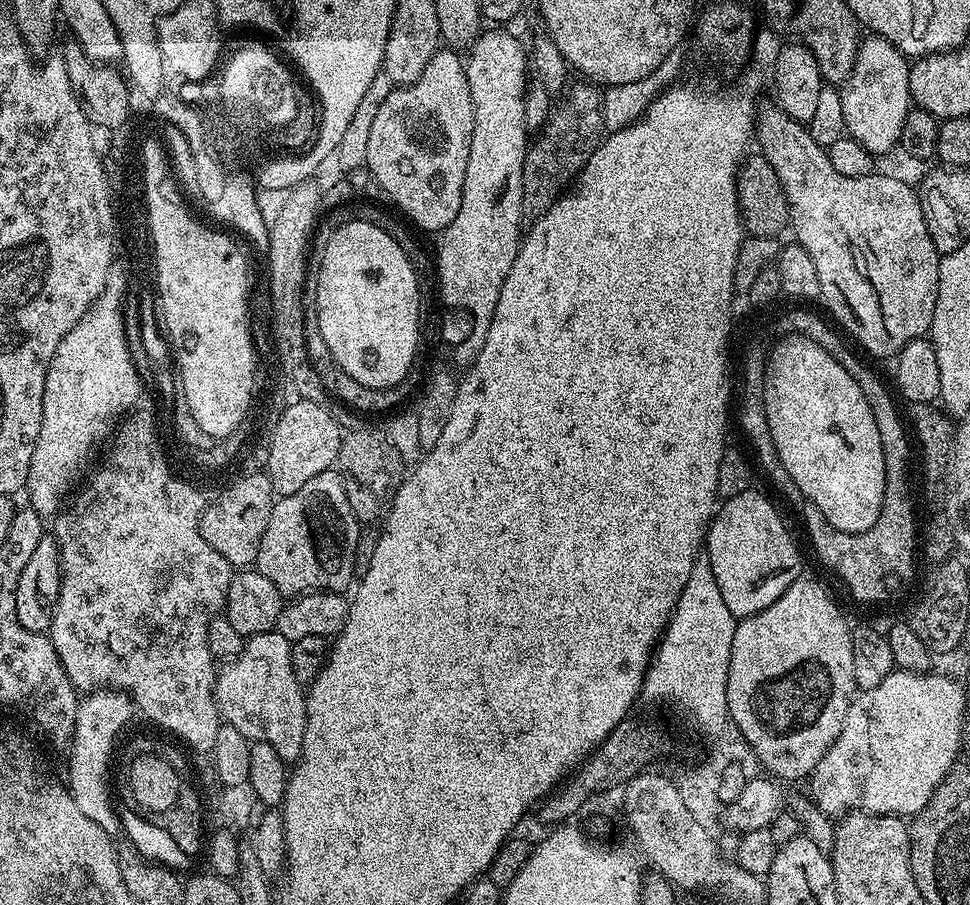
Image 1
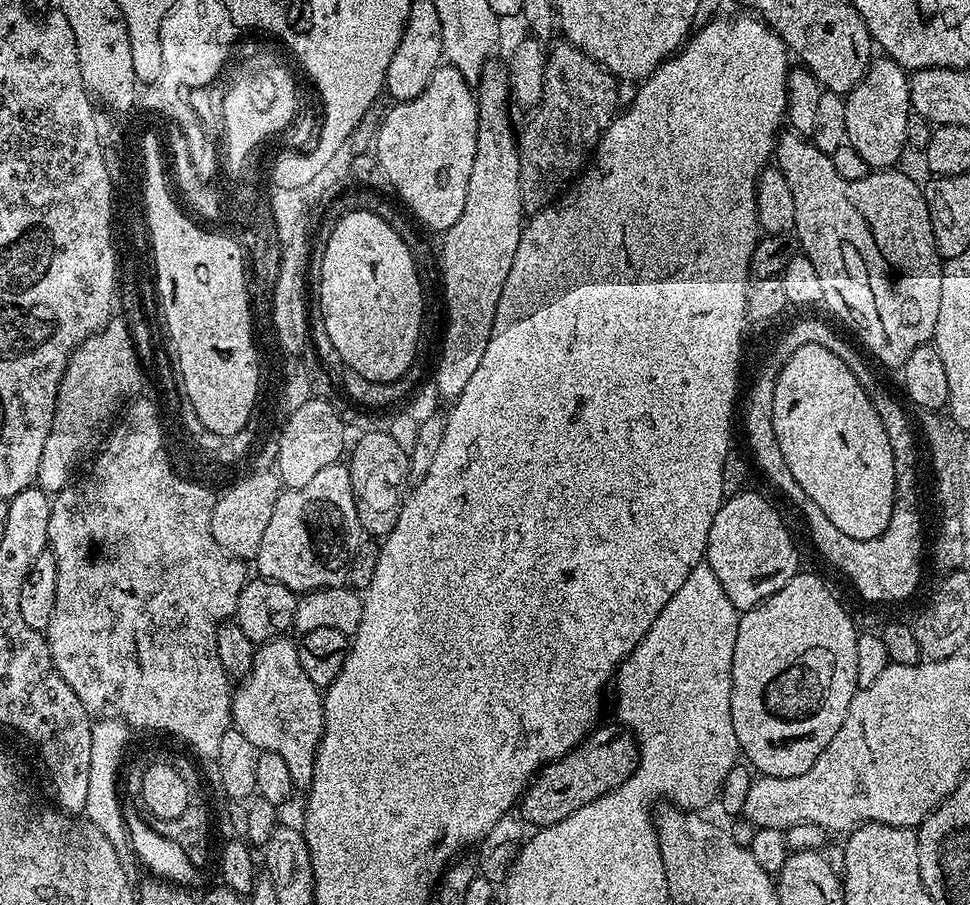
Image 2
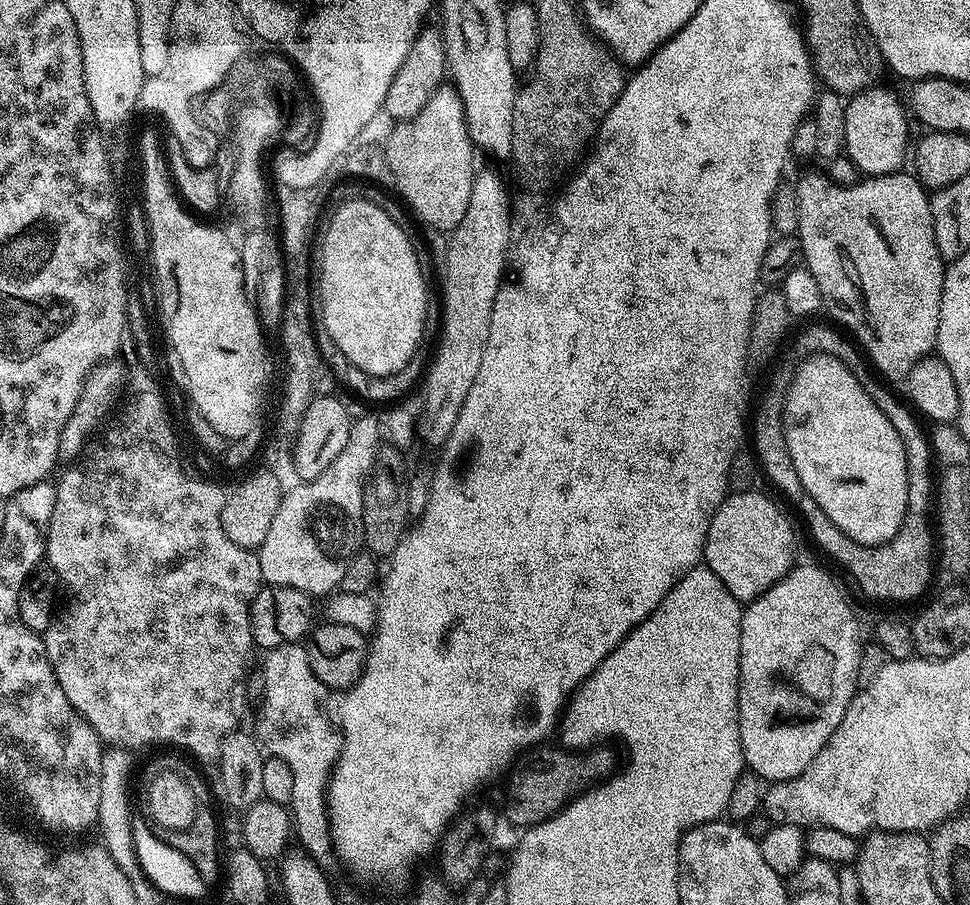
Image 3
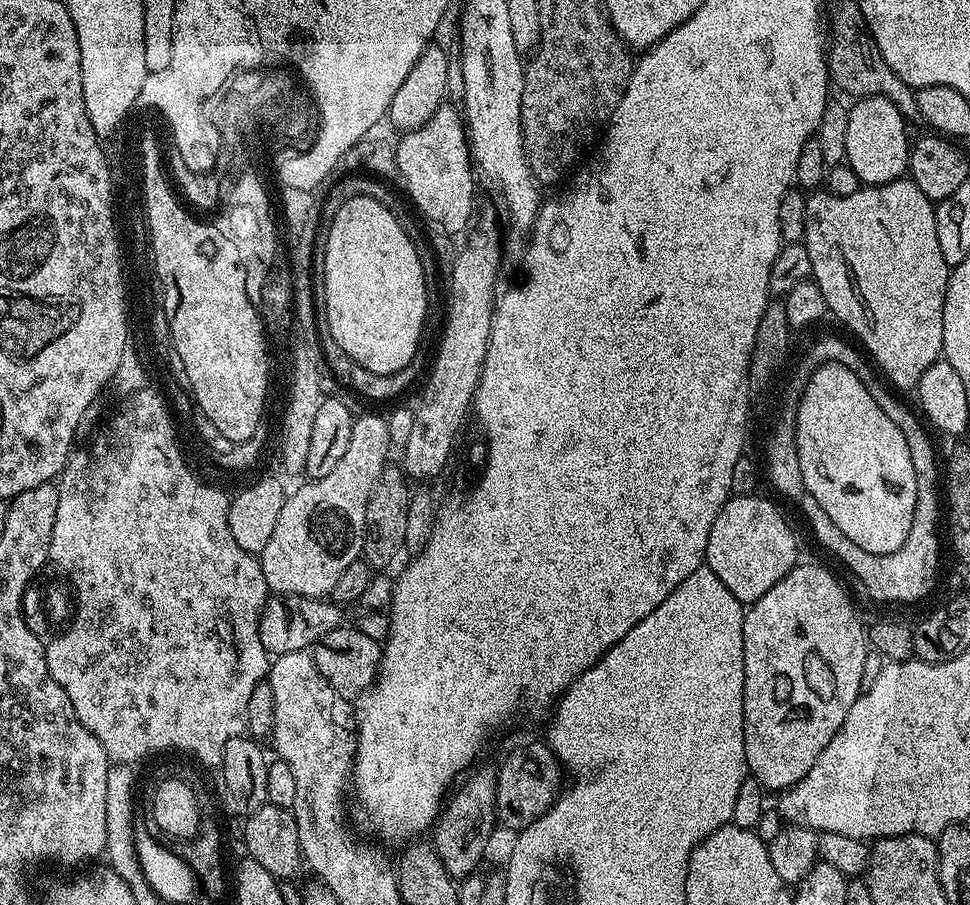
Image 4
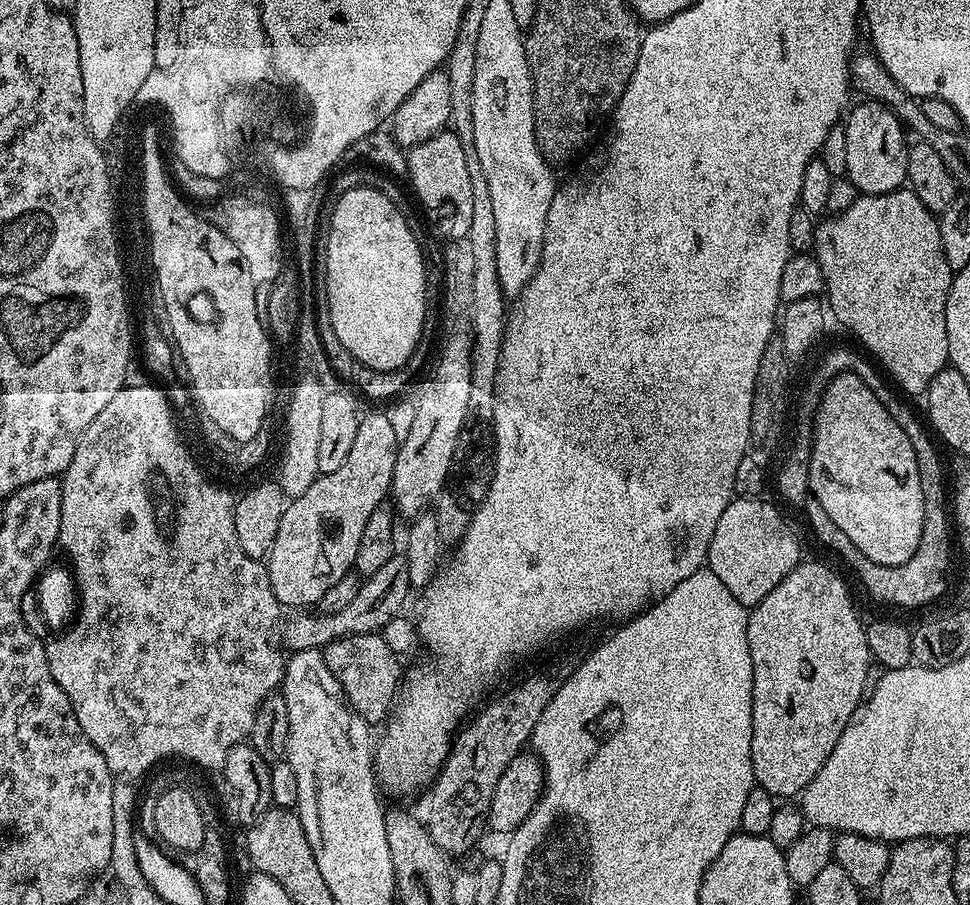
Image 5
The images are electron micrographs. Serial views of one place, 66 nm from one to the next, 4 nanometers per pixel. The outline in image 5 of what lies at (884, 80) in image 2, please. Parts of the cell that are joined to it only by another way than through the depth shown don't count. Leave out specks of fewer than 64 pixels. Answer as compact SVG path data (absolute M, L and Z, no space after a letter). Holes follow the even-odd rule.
M865 99L849 111L843 125L846 134L846 178L857 193L877 196L905 187L908 178L909 141L904 141L906 128L891 109L873 99Z

